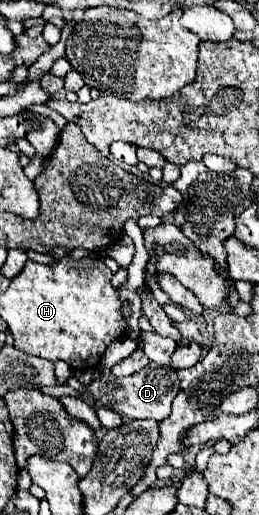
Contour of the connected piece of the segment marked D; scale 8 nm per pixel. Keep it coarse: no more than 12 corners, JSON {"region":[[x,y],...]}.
{"region":[[150,362],[126,376],[102,376],[88,390],[126,418],[164,420],[178,376]]}

